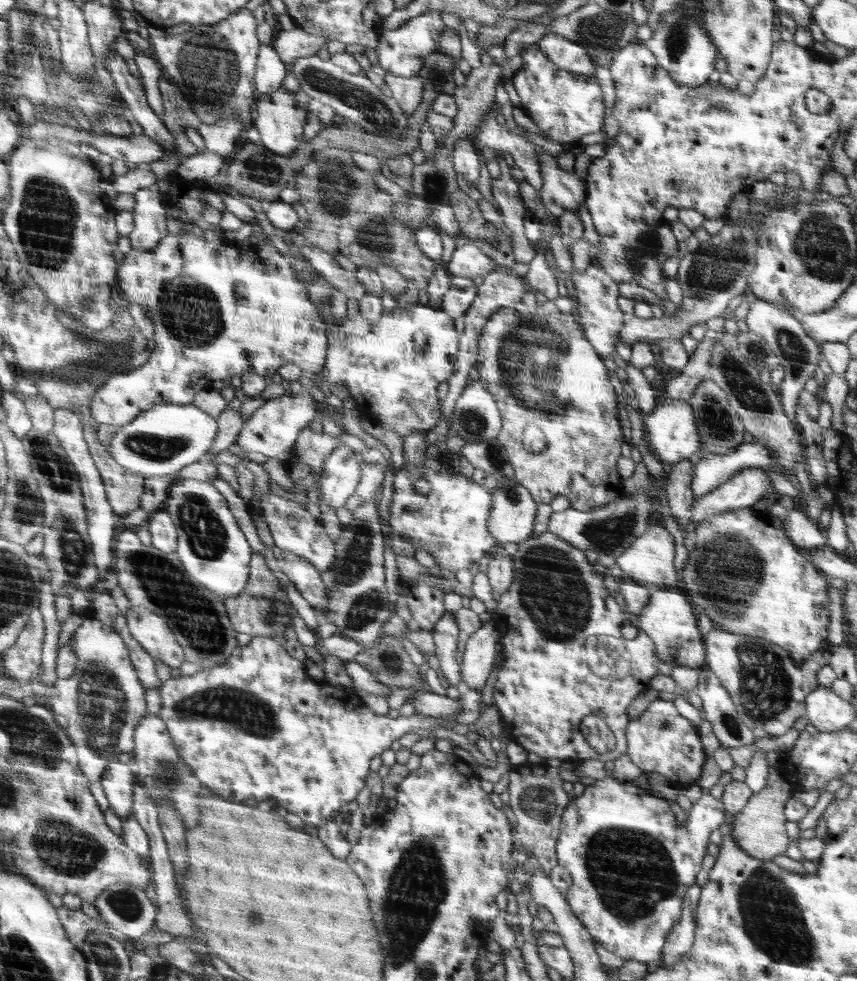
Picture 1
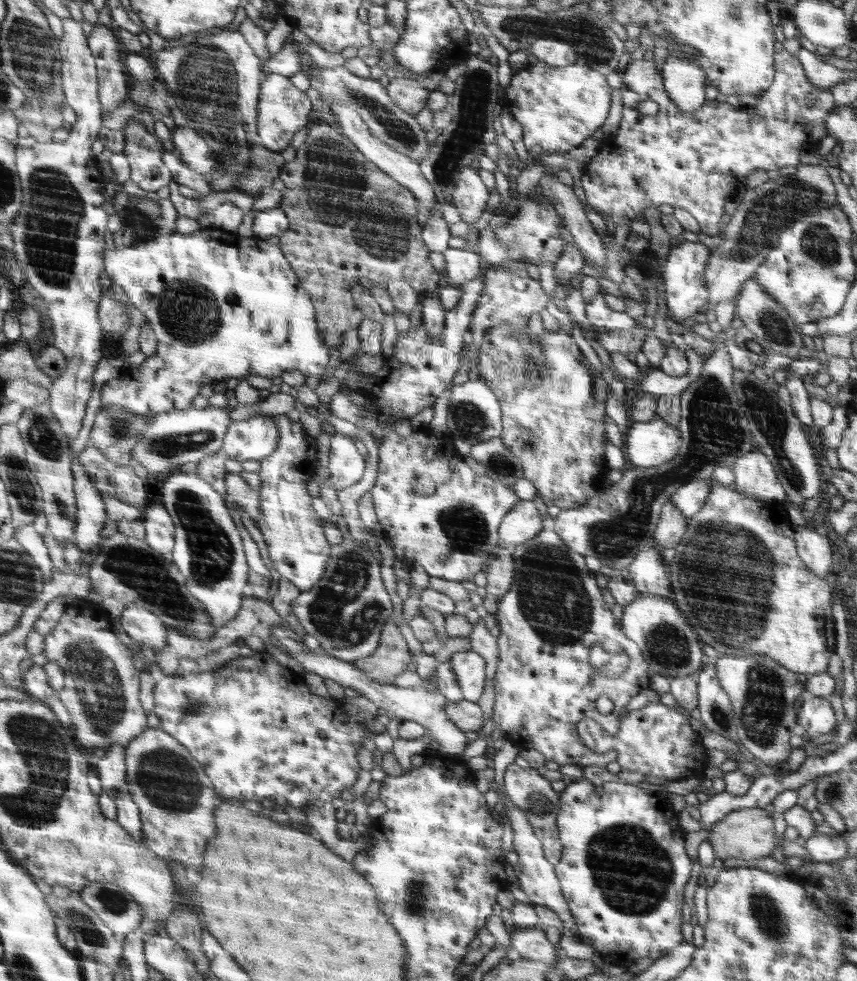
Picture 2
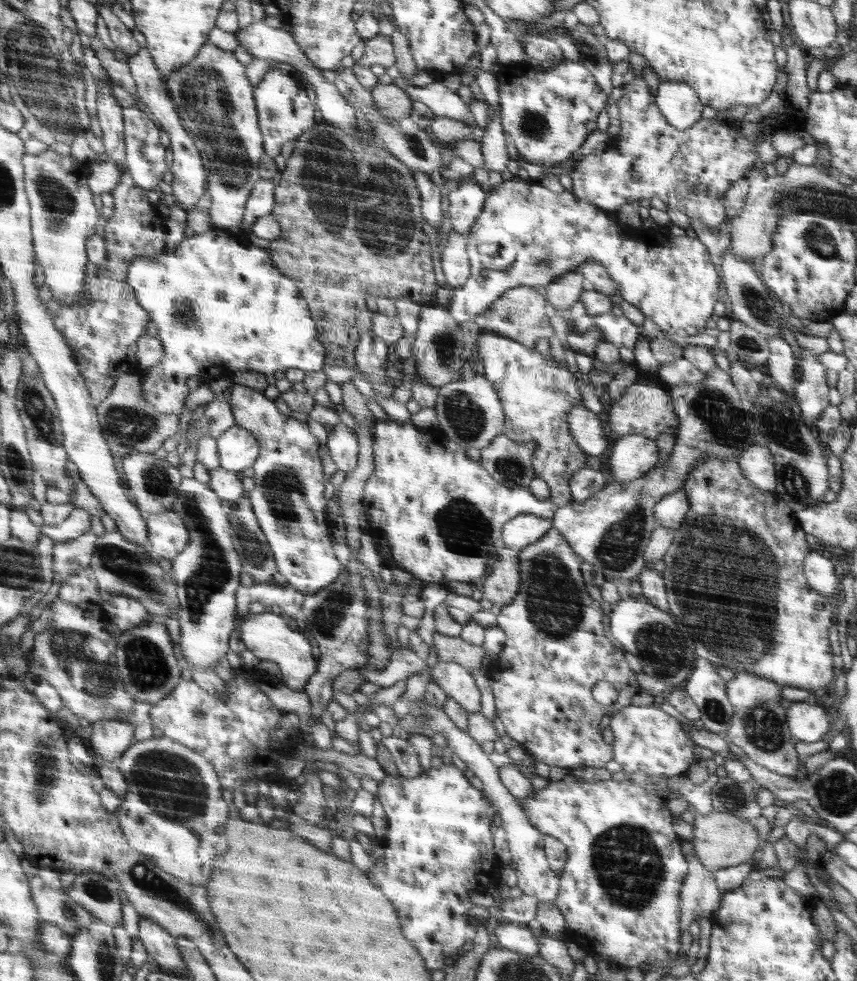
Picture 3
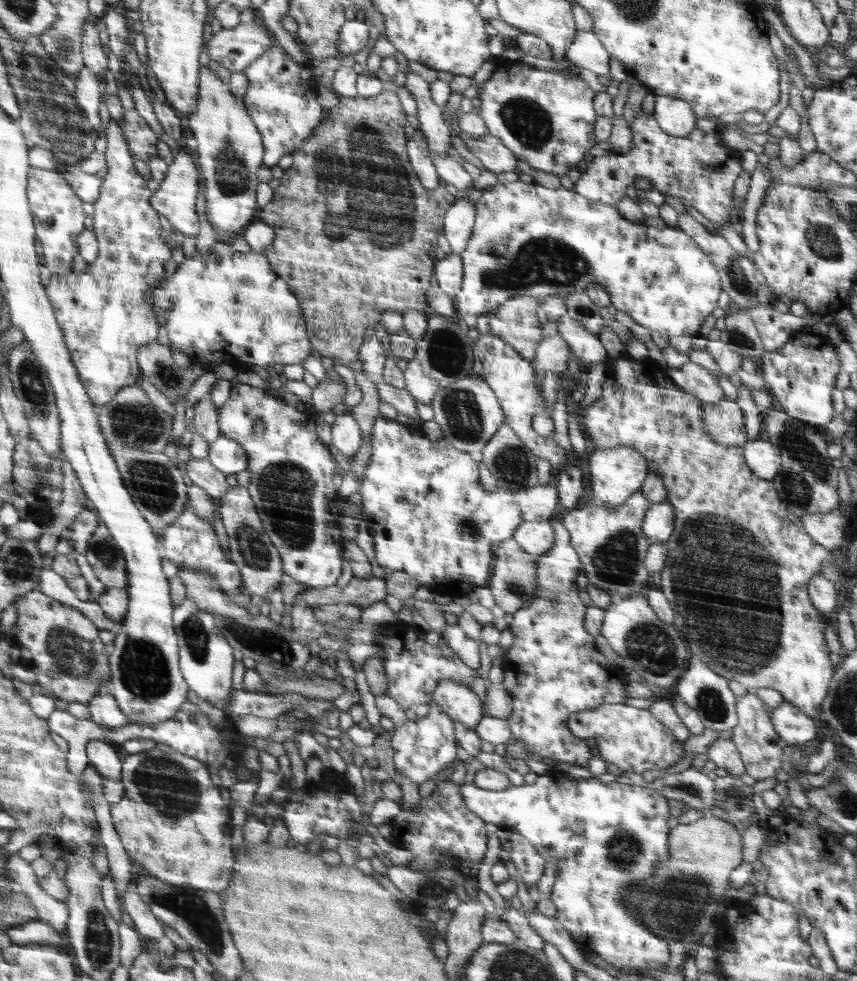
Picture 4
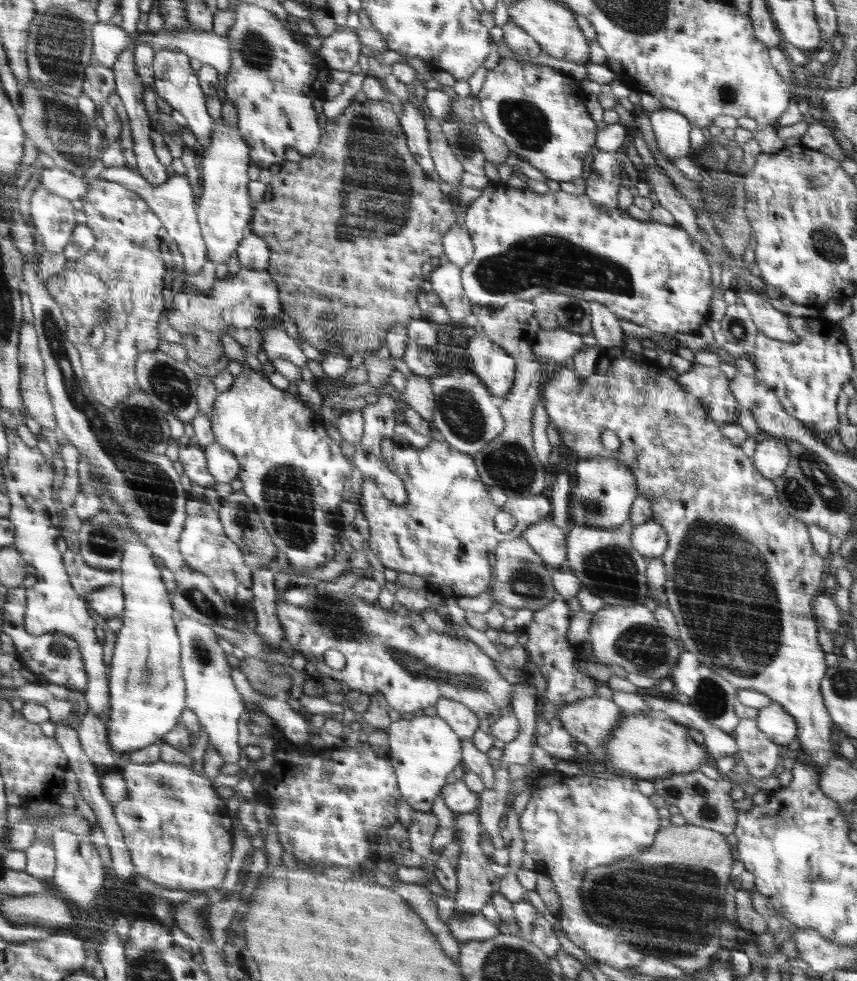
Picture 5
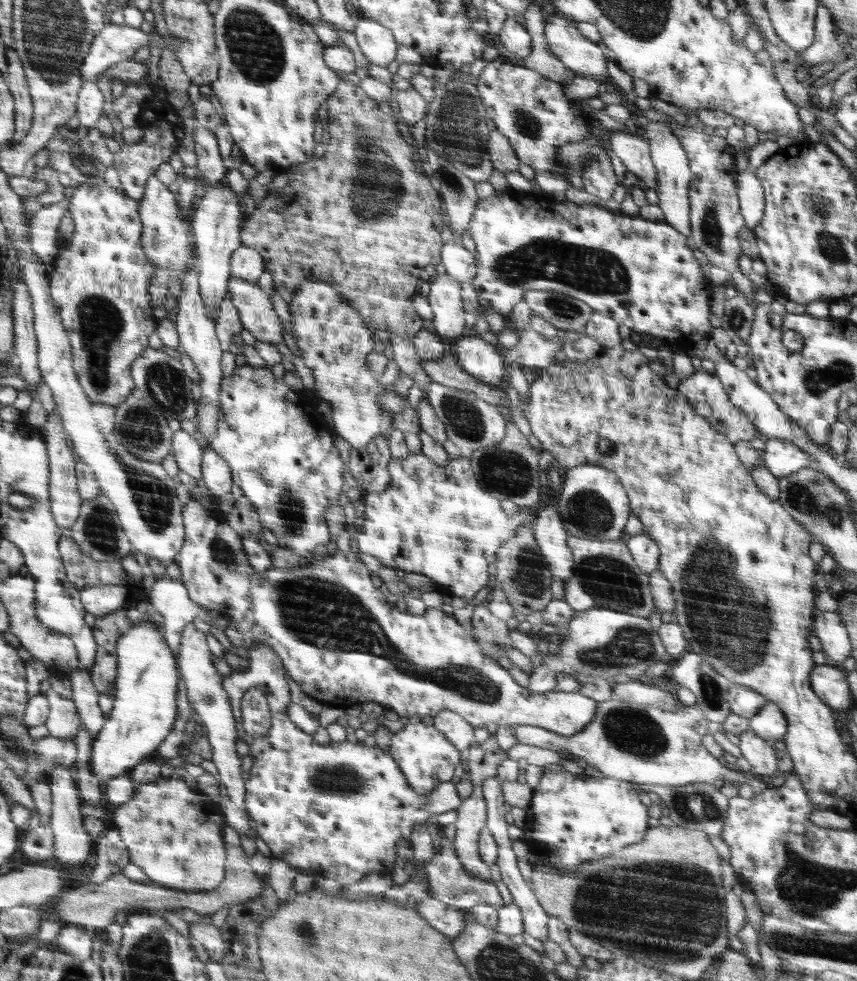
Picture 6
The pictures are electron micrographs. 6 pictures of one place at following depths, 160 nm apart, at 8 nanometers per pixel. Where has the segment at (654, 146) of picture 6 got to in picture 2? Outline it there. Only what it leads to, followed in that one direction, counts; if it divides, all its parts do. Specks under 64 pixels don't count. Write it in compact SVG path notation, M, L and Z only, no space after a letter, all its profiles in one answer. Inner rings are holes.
M669 54L661 75L666 94L680 112L696 112L705 103L706 77L699 64Z

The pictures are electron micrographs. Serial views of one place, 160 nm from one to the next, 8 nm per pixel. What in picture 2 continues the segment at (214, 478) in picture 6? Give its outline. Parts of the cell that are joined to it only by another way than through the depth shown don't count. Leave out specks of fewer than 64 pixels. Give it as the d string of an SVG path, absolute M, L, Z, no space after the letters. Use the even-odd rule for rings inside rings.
M256 415L231 421L224 438L225 457L238 462L260 460L274 453L280 440L280 428L274 415Z

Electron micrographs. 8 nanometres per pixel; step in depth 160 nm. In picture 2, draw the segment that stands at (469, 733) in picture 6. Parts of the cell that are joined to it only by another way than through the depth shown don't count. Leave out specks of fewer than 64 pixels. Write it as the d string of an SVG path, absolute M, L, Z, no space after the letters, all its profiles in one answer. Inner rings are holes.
M470 649L454 653L449 662L461 688L463 699L478 703L486 680L484 658Z

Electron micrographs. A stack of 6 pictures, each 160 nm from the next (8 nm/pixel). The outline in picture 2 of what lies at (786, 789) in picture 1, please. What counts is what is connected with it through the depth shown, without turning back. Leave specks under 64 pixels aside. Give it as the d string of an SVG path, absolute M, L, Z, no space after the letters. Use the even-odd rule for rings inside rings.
M741 808L729 812L722 820L715 822L709 830L707 842L712 845L714 855L720 860L736 858L742 860L754 860L771 856L772 850L780 848L786 857L804 857L807 862L814 861L805 854L805 848L796 841L776 841L774 821L763 808Z

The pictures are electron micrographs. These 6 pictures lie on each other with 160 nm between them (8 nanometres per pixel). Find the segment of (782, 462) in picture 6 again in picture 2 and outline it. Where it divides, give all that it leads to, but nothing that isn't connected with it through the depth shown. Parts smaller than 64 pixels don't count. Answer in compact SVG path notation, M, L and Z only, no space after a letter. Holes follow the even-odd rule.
M753 449L740 456L735 460L733 470L733 486L741 495L764 502L784 502L784 487L780 484L772 463L762 451Z

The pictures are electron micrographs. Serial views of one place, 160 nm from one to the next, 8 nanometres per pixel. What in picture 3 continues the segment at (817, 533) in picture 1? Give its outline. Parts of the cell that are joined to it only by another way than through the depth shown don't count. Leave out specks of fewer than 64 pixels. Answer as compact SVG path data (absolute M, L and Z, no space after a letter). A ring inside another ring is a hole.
M809 548L808 556L803 561L804 574L810 588L822 596L835 599L836 592L840 588L840 582L834 571L834 561L825 552L825 549L821 549L820 552Z

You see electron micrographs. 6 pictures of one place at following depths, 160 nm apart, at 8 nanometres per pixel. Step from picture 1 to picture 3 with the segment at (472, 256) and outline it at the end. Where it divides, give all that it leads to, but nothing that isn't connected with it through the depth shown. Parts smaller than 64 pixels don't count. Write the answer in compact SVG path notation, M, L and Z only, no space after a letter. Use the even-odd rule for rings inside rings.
M454 231L446 233L447 244L441 252L441 268L452 289L462 287L470 277L470 259L466 253L466 237Z

